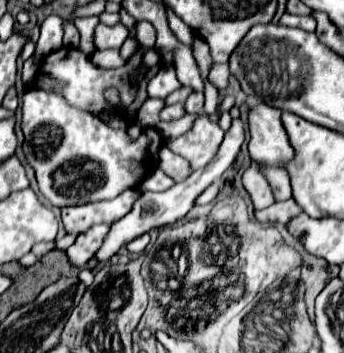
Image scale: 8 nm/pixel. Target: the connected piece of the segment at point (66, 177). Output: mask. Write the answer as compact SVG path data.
M45 90L25 92L21 128L25 134L23 150L27 162L35 168L39 190L59 208L111 200L123 190L139 186L147 172L157 166L161 138L155 128L143 130L135 142L129 142L127 132L109 128L97 116L71 108L63 96Z

